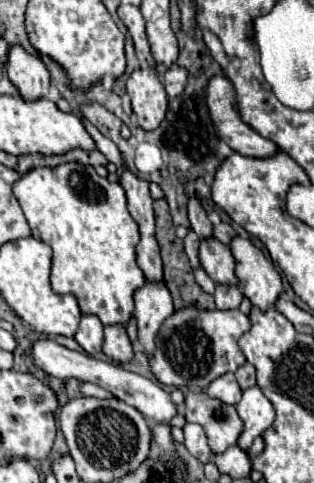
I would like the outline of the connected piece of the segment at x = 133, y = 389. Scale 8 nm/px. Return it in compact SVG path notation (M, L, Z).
M41 338L33 344L33 360L35 364L47 372L49 376L53 378L77 378L77 380L85 380L85 382L93 382L93 384L99 384L101 388L109 390L115 398L127 402L129 406L137 408L143 416L147 418L153 418L155 422L165 422L169 424L171 418L177 414L177 406L171 402L171 396L169 392L161 390L155 382L151 382L149 378L141 376L141 374L135 374L135 372L129 372L125 370L123 366L117 366L113 362L105 362L105 360L97 360L85 352L75 352L75 350L69 350L49 338Z

